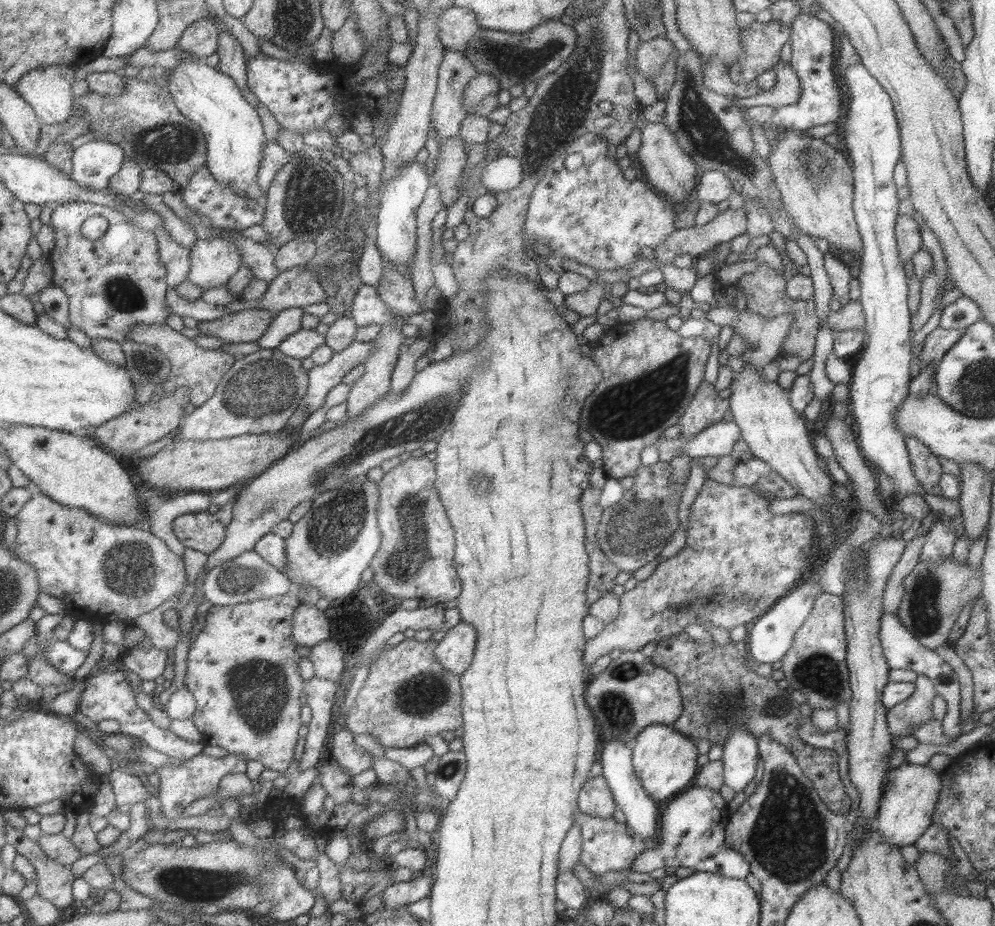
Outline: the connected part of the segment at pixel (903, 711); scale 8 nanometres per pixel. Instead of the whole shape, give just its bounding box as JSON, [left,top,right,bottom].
[885,676,936,737]

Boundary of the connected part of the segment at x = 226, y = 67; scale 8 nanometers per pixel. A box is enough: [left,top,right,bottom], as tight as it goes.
[215,30,248,92]

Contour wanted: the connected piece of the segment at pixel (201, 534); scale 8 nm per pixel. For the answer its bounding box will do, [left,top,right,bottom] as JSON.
[172,512,226,555]

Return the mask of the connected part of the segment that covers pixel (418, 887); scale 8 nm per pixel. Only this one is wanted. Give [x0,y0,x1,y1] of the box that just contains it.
[381,875,432,906]

